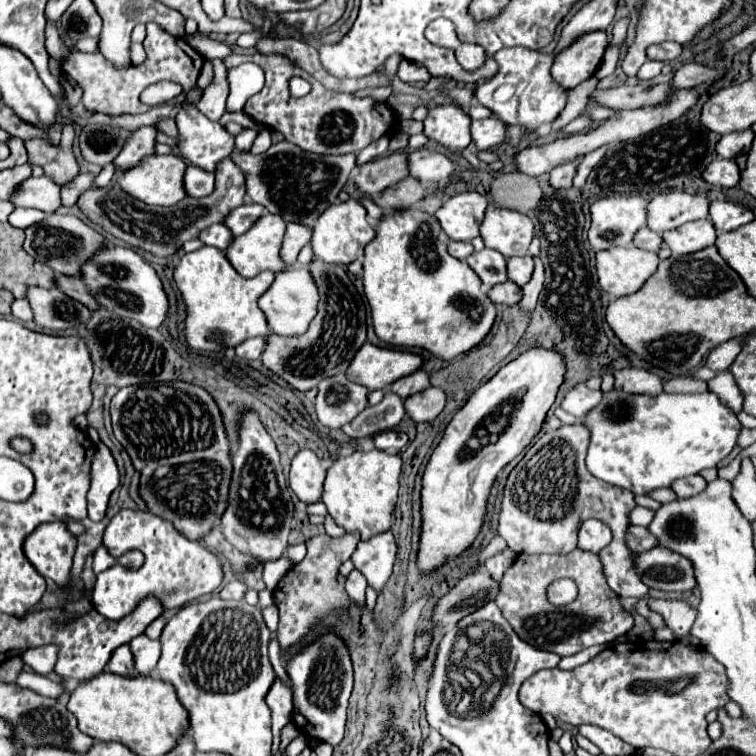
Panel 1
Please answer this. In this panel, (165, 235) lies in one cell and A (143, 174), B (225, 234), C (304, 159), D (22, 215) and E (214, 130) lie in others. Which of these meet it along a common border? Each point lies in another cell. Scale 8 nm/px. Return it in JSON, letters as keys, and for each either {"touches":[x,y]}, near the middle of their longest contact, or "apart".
{"A":{"touches":[148,203]},"B":{"touches":[208,226]},"C":{"touches":[242,173]},"D":"apart","E":{"touches":[219,162]}}

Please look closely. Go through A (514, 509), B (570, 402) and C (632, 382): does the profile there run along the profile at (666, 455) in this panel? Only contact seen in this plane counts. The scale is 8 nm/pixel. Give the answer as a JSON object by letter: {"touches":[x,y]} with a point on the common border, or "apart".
{"A":{"touches":[592,472]},"B":{"touches":[595,405]},"C":{"touches":[637,394]}}

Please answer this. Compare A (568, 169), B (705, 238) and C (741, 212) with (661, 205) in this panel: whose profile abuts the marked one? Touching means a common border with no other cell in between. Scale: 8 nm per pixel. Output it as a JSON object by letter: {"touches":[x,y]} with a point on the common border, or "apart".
{"A":"apart","B":{"touches":[685,223]},"C":{"touches":[709,207]}}

